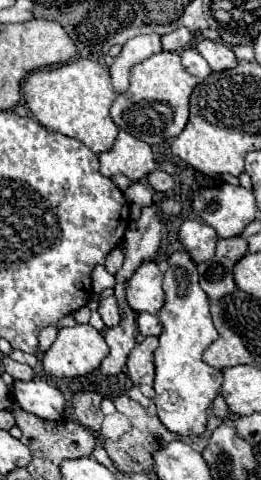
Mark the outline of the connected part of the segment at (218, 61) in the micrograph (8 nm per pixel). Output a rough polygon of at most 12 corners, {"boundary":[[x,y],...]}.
{"boundary":[[199,40],[195,50],[211,70],[237,66],[235,54],[221,40]]}

